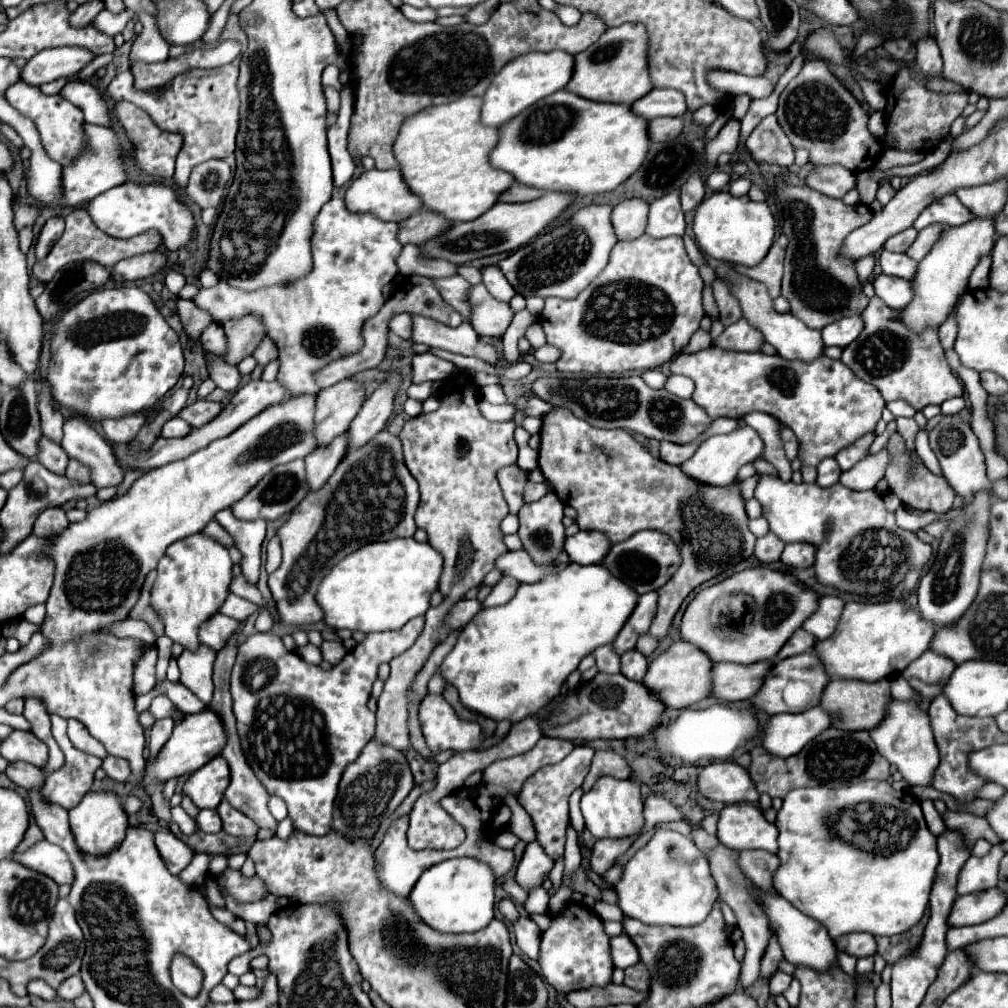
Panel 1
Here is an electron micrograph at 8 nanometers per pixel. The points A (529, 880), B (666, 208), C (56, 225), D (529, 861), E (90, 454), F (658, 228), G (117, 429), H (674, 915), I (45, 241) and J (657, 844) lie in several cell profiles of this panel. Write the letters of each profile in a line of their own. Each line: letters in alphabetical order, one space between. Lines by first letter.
A D
B F
C I
E
G
H J

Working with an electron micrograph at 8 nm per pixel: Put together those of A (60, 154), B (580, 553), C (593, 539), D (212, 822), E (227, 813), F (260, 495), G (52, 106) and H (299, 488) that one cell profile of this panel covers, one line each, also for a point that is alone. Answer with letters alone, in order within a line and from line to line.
A G
B C
D
E
F H

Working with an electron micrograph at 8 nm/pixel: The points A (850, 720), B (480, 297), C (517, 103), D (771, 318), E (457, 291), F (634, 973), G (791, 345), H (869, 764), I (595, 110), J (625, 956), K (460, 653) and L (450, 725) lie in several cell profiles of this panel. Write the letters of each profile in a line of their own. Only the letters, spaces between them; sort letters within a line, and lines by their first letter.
A
B
C
D G
E
F
H
I
J
K
L

